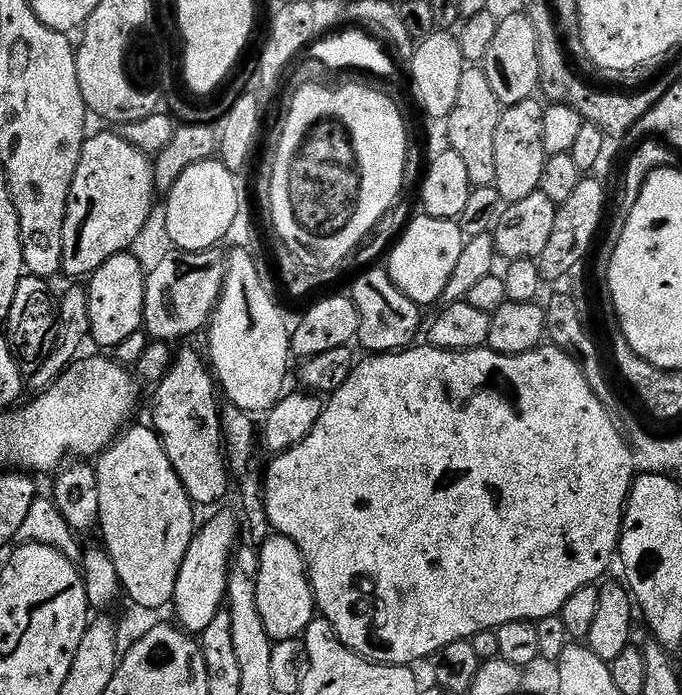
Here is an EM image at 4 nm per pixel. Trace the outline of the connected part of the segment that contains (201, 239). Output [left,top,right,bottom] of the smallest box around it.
[166,158,242,252]

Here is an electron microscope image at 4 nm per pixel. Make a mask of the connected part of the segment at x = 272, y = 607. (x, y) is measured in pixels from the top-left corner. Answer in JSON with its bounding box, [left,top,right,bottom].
[256,532,316,643]

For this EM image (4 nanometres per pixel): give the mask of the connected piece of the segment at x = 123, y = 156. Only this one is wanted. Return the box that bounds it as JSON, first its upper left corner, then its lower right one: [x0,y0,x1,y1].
[62,131,158,277]

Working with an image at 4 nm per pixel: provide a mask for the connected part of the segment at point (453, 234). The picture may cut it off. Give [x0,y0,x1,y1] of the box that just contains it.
[386,214,465,305]

